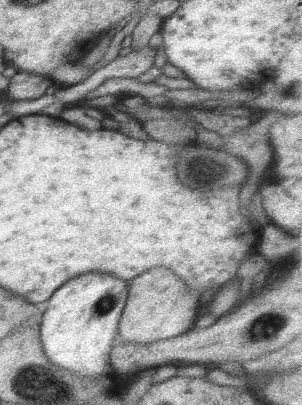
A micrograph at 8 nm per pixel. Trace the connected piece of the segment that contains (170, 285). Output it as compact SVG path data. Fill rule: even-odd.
M153 267L151 271L145 271L145 275L129 281L128 293L129 299L121 315L118 334L125 343L149 345L161 339L177 337L185 333L199 317L199 302L195 297L198 294L165 267Z

